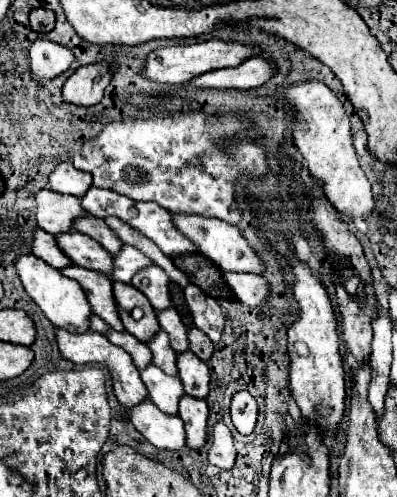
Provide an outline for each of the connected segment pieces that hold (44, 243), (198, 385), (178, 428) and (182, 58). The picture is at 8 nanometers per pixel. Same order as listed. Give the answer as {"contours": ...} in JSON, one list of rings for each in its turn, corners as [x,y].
{"contours":[[[[36,229],[34,231],[34,241],[32,241],[32,255],[44,259],[48,265],[52,265],[54,269],[62,269],[62,267],[68,267],[72,261],[62,253],[58,251],[56,247],[56,237],[52,237],[50,233],[42,231],[42,229]]],[[[192,351],[178,355],[178,377],[184,385],[184,393],[192,397],[206,397],[210,383],[210,369]]],[[[148,397],[128,409],[132,425],[158,449],[178,451],[186,445],[184,423],[178,415],[164,415]]],[[[210,39],[210,41],[202,41],[202,43],[194,43],[194,45],[178,45],[178,47],[158,47],[154,49],[148,57],[146,63],[140,71],[142,77],[146,77],[148,81],[154,83],[170,83],[170,85],[182,85],[188,83],[192,77],[202,75],[206,71],[214,71],[214,69],[224,69],[224,67],[236,67],[242,61],[246,61],[252,55],[258,55],[260,49],[254,47],[246,47],[240,43],[226,43],[220,39]]]]}

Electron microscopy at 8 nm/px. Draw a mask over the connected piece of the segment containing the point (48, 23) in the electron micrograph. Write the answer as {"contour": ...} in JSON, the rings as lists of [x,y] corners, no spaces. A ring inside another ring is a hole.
{"contour":[[[34,9],[30,13],[30,29],[36,33],[48,33],[54,29],[54,13],[48,9]]]}

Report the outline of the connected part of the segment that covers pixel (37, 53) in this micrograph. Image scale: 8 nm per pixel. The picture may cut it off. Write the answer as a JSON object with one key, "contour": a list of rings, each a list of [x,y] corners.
{"contour":[[[36,39],[30,47],[30,75],[36,83],[52,81],[60,73],[64,73],[70,63],[74,61],[74,55],[70,49],[46,41],[46,39]]]}

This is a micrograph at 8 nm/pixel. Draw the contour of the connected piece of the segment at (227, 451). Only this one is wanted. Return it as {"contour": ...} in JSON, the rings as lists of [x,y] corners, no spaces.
{"contour":[[[218,421],[212,431],[212,445],[208,451],[208,463],[220,467],[220,469],[232,469],[236,459],[236,449],[232,445],[232,433],[230,429]]]}

